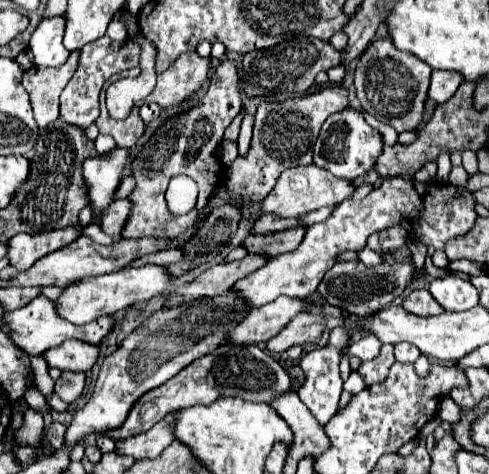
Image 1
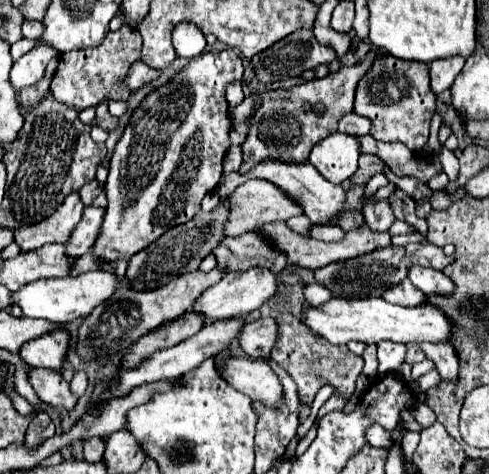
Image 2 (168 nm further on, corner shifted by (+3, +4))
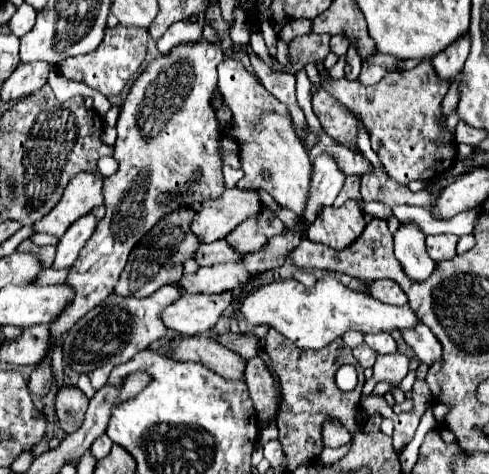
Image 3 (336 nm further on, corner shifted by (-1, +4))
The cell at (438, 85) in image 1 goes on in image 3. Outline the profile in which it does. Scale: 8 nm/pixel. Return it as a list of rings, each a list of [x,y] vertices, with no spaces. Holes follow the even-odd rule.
[[[464,36],[458,42],[454,42],[452,46],[448,46],[446,50],[442,50],[442,54],[438,54],[432,60],[432,66],[442,80],[454,80],[454,76],[462,72],[462,66],[468,54],[470,54],[470,38]]]

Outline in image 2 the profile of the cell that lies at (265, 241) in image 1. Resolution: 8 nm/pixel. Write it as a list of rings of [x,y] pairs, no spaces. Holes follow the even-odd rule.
[[[242,234],[234,238],[222,238],[222,242],[212,250],[216,266],[224,272],[244,272],[248,268],[268,268],[278,274],[288,262],[282,254],[274,254],[258,234]]]

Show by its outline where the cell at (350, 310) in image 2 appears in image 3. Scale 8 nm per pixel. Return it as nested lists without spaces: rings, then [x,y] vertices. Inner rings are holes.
[[[328,274],[318,278],[314,288],[304,288],[296,280],[278,280],[272,284],[258,286],[240,300],[238,312],[246,316],[250,326],[268,324],[278,332],[282,332],[286,338],[290,338],[296,346],[312,350],[328,346],[330,342],[334,342],[334,338],[340,338],[346,330],[358,330],[362,334],[380,334],[392,330],[406,330],[420,322],[408,304],[392,306],[378,302],[370,294],[346,288],[342,282],[338,282]]]

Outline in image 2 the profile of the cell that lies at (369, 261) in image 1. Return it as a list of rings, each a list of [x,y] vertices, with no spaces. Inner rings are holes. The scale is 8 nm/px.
[[[312,226],[308,230],[308,236],[314,240],[322,240],[322,242],[336,242],[344,236],[344,232],[336,230],[336,226]]]

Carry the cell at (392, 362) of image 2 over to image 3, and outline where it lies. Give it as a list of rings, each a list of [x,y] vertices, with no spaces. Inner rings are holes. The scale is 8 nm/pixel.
[[[364,334],[364,342],[378,354],[394,354],[398,350],[398,344],[390,334]]]

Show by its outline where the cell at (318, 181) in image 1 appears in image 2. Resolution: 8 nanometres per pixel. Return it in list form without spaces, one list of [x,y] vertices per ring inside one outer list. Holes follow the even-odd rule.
[[[266,180],[244,182],[228,196],[228,204],[230,204],[230,214],[224,224],[224,236],[238,236],[244,232],[258,230],[258,226],[264,226],[266,222],[288,220],[292,216],[302,214],[302,210],[298,210],[298,206],[294,206],[294,202],[290,202],[290,198],[284,198],[282,190],[278,190],[274,184],[270,184]]]

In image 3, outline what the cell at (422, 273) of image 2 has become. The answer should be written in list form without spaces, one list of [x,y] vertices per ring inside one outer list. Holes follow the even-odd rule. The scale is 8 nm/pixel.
[[[402,224],[394,234],[394,256],[410,280],[424,282],[434,272],[436,262],[426,254],[424,232],[416,224]]]

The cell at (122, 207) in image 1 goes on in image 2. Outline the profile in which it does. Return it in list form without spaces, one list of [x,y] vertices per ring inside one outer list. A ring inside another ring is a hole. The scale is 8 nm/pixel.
[[[88,206],[84,210],[80,224],[74,228],[70,240],[66,242],[68,258],[80,258],[82,254],[86,254],[90,250],[90,246],[94,244],[94,238],[98,236],[100,226],[102,226],[102,218],[104,218],[104,208]]]

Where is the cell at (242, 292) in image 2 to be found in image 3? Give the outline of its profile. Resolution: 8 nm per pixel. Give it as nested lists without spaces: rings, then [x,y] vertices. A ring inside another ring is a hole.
[[[232,292],[186,294],[164,310],[162,320],[170,330],[176,330],[184,336],[196,336],[214,328],[214,324],[230,304]]]

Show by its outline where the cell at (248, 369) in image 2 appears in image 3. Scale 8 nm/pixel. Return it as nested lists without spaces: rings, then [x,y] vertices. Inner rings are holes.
[[[192,336],[178,340],[172,350],[166,354],[170,358],[178,358],[182,362],[192,360],[208,366],[216,374],[222,374],[222,378],[238,380],[246,378],[246,358],[238,358],[232,350],[226,350],[220,342],[204,336]]]

